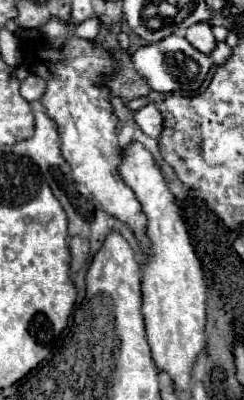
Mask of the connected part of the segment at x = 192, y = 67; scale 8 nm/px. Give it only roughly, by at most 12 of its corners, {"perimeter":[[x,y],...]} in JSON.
{"perimeter":[[184,36],[140,46],[134,70],[156,92],[194,92],[212,68]]}

